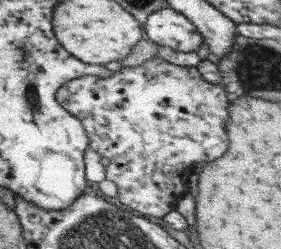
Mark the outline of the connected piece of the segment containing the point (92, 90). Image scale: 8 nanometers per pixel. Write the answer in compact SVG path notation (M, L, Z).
M158 55L154 59L145 61L145 63L135 67L123 67L123 71L115 73L109 79L103 77L89 75L81 77L75 81L71 81L65 88L60 89L59 101L69 108L77 118L81 118L87 133L91 136L91 146L93 149L102 153L103 156L110 159L108 166L107 179L114 181L118 185L118 199L122 206L137 209L137 212L145 213L145 216L165 218L169 213L175 211L175 205L179 201L178 197L183 197L185 193L189 193L189 178L193 172L193 165L201 163L201 161L212 163L213 161L223 157L229 147L231 147L231 136L229 136L229 128L227 123L231 119L231 99L225 85L219 83L211 83L207 81L200 71L200 67L185 67L167 61L163 56Z

